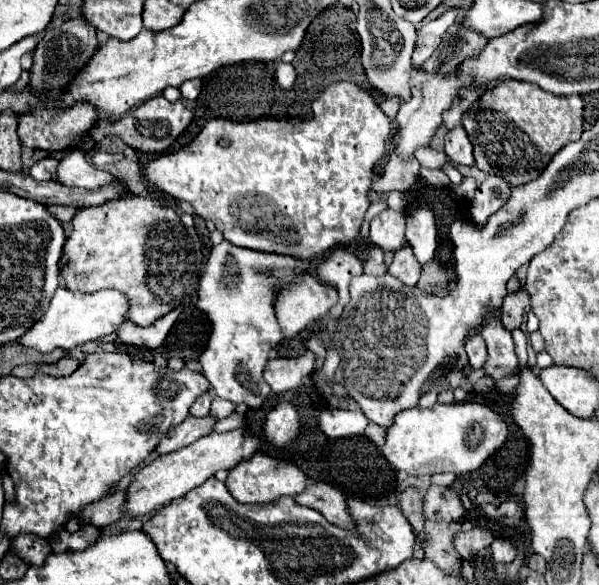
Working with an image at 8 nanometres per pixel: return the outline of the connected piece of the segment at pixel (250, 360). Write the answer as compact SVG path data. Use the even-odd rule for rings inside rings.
M223 240L213 246L205 266L205 274L199 284L197 308L203 310L213 326L205 352L199 356L205 378L211 382L213 394L233 402L247 404L247 408L259 410L271 394L269 384L263 380L263 368L267 354L283 338L279 330L273 298L277 280L267 274L269 268L297 268L305 272L309 260L293 260L291 256L273 256L265 252L253 252L239 248ZM259 270L259 272L257 272Z

